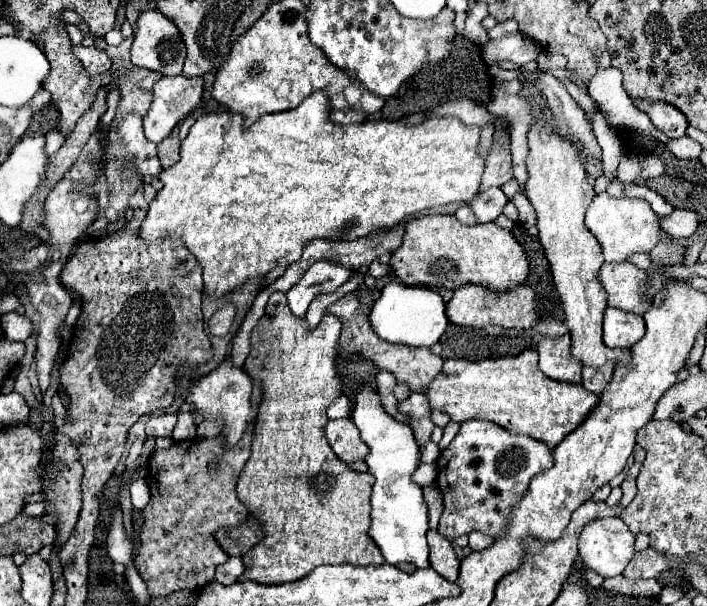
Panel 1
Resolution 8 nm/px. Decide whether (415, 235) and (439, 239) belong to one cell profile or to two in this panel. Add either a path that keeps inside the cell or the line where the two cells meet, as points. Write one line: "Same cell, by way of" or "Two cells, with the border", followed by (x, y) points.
Same cell, by way of (427, 237)

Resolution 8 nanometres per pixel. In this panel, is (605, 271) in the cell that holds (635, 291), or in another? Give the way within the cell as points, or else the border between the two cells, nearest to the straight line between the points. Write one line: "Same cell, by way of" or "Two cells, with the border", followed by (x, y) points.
Same cell, by way of (623, 285)

